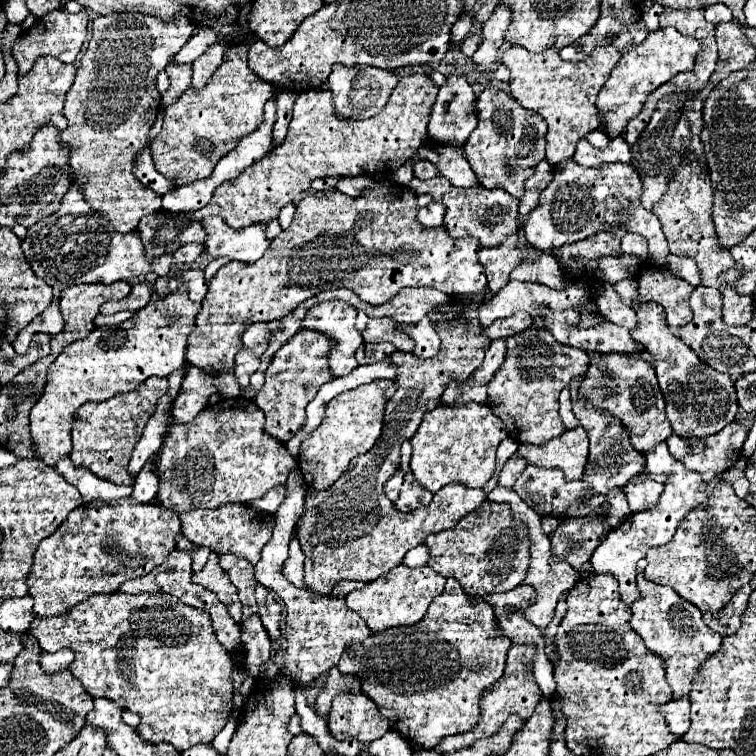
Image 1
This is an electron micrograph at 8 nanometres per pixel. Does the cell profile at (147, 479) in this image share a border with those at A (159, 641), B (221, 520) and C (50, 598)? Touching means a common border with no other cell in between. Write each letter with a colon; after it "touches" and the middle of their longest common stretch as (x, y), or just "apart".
A: apart
B: apart
C: touches (140, 501)

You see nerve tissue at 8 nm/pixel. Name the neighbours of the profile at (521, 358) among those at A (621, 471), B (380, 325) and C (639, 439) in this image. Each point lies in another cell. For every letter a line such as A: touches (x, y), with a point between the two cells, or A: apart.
A: touches (573, 379)
B: apart
C: touches (588, 364)

